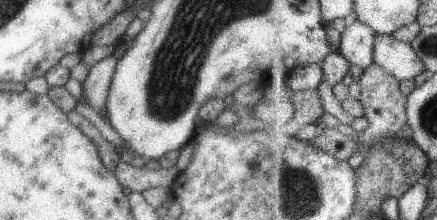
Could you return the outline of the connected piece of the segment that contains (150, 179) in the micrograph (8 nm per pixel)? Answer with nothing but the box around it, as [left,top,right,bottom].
[114,161,176,192]

